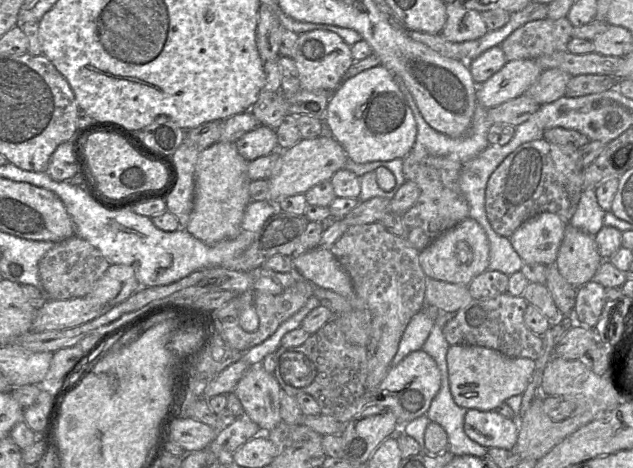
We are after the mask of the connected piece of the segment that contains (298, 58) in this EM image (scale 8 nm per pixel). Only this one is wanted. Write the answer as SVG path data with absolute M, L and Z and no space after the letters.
M322 29L299 34L293 59L299 73L301 88L308 91L335 91L343 82L346 71L353 63L351 46L337 33Z

